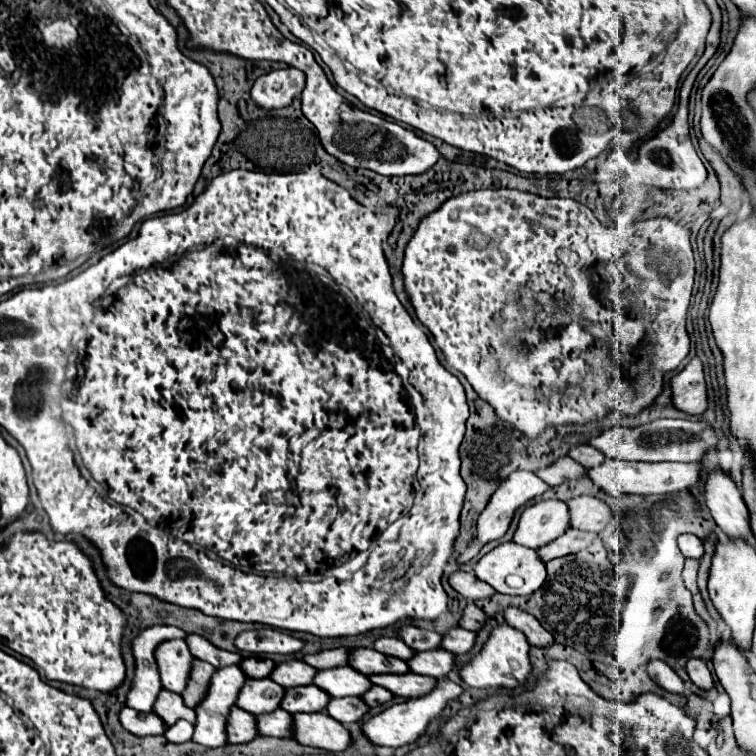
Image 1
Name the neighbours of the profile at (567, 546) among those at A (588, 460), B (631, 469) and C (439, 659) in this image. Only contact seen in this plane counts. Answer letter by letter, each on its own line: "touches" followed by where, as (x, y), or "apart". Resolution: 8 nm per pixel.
A: apart
B: apart
C: apart

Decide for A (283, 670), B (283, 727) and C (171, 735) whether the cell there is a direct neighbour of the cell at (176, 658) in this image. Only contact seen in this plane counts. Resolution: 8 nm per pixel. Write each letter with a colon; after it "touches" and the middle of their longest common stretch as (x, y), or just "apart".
A: apart
B: apart
C: apart

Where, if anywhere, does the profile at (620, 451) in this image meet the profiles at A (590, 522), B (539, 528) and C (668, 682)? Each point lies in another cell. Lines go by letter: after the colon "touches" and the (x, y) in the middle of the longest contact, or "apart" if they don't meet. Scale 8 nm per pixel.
A: apart
B: apart
C: apart

